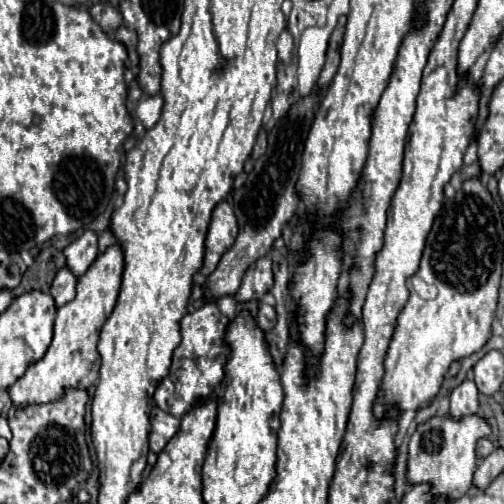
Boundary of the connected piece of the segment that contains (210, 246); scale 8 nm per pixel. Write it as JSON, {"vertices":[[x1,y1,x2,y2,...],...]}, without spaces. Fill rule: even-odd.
{"vertices":[[220,201,212,211,212,221,210,221,208,235,206,235,204,265,200,269,202,275,210,275,216,269,224,251,228,251,228,247,232,247,236,235,238,235,236,215,226,201]]}

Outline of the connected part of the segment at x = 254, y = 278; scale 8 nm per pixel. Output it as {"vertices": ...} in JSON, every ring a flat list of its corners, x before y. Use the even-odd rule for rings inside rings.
{"vertices":[[262,257,256,263,252,263,252,267,248,267,240,289,236,291,234,299,238,303,244,301,254,301,260,299,264,293,270,291,274,279,272,279,272,267,270,267,270,259]]}

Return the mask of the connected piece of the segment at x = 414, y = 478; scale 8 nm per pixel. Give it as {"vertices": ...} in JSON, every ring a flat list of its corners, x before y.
{"vertices":[[448,415,432,417,428,423,418,425,416,433,410,439,410,455,408,455,408,483,410,485,426,485,432,495,432,503,444,501,454,503,472,487,472,475,478,465,476,457,476,441,480,437,488,437,490,427,484,419,470,415,460,421,452,421]]}

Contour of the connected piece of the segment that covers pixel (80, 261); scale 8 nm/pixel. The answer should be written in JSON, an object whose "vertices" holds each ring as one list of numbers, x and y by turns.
{"vertices":[[84,231,82,237,78,237,64,249,64,255,68,259,68,267,72,269,72,273,78,277,84,275,86,269,98,257,98,235,94,231]]}

